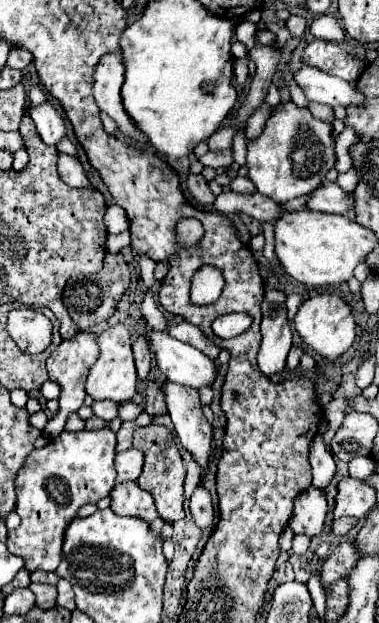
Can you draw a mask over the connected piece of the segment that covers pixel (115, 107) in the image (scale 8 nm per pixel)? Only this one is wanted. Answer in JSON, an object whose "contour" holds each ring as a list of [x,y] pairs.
{"contour":[[[122,50],[116,52],[108,52],[100,58],[96,72],[94,72],[94,98],[100,110],[104,110],[106,114],[110,114],[118,128],[138,140],[138,142],[148,142],[148,138],[136,128],[134,122],[130,122],[130,116],[126,114],[124,106],[122,106],[122,96],[120,96],[120,88],[124,82],[124,58],[122,58]]]}

